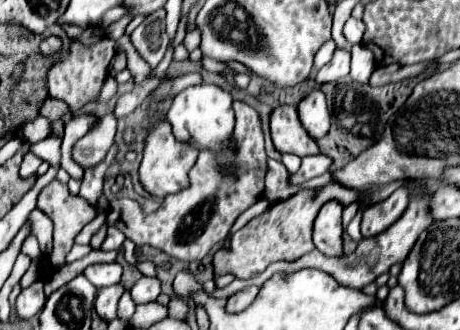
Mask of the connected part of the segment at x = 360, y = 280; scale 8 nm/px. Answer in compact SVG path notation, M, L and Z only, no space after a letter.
M421 185L421 187L419 187L419 193L413 193L413 195L409 197L409 207L407 207L407 211L403 213L403 217L399 217L399 221L395 221L395 225L393 225L391 229L387 229L387 233L381 233L379 237L363 239L363 241L357 245L357 249L355 249L351 255L347 255L347 257L327 257L327 255L323 255L323 253L319 253L319 251L315 249L315 251L311 251L311 253L307 253L307 255L303 255L303 257L299 257L299 259L295 259L295 261L277 261L277 263L269 265L263 275L255 275L255 277L251 277L251 279L247 279L247 281L245 281L245 279L235 279L229 287L225 287L225 289L215 289L215 293L213 293L211 297L229 297L229 295L233 295L235 291L241 291L241 289L247 287L247 285L257 285L257 287L259 287L259 285L265 283L275 271L281 271L281 269L285 269L285 271L297 271L297 269L301 269L301 267L321 269L321 271L333 275L341 285L347 285L347 287L353 287L353 289L361 289L361 287L373 283L375 277L379 277L381 273L387 273L393 263L403 263L403 261L405 261L405 257L407 257L407 253L411 251L411 245L415 243L415 239L419 237L419 233L433 223L433 221L431 221L431 213L427 213L427 201L431 201L431 193Z

